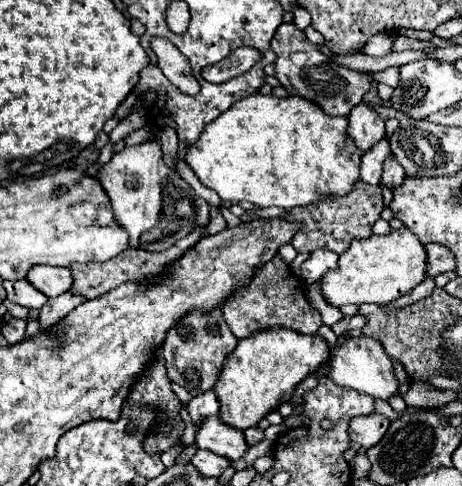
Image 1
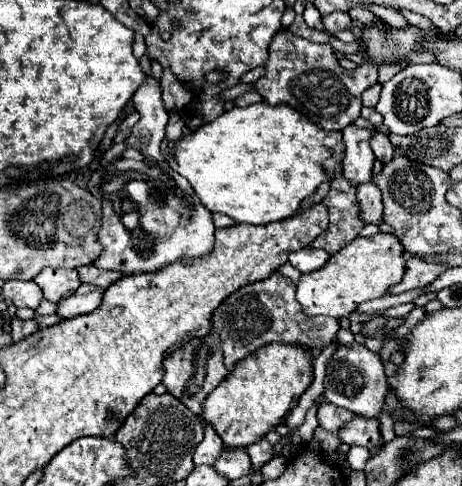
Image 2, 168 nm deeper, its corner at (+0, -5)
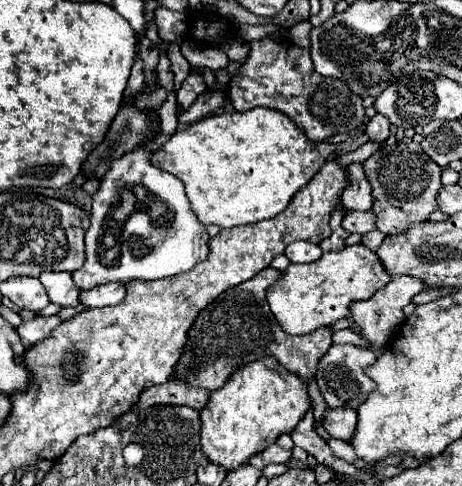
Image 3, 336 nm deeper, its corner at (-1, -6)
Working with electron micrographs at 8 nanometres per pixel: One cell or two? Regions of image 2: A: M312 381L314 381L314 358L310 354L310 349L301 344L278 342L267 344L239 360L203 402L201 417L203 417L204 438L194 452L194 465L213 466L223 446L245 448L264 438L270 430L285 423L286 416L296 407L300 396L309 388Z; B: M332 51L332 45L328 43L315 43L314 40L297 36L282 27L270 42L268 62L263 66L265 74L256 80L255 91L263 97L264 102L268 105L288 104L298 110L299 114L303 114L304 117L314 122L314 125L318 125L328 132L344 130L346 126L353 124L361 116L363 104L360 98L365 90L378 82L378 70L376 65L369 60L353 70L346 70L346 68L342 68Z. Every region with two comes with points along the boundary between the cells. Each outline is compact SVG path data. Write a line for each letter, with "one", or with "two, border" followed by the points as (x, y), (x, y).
A: two, border (203, 419), (219, 435), (223, 445)
B: one

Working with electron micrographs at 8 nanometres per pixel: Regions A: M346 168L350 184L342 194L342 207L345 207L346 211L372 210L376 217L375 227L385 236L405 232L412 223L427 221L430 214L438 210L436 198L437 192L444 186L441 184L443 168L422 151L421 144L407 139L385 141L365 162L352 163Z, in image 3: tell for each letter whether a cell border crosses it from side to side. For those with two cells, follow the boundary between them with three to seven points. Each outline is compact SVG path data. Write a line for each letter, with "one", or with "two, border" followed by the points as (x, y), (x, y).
A: two, border (362, 163), (364, 175), (371, 188), (372, 209)

